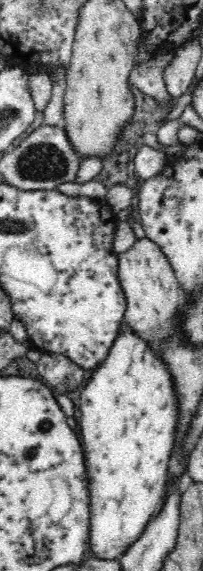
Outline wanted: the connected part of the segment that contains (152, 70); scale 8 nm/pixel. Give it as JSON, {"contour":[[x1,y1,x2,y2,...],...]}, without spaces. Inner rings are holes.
{"contour":[[174,48,163,49,155,58,134,66,129,77,129,85,134,85,142,93,168,108,170,108,174,97,168,93,164,69,172,62,175,50]]}

